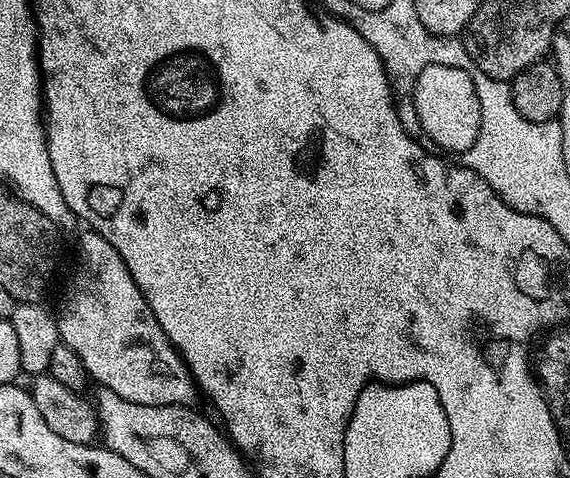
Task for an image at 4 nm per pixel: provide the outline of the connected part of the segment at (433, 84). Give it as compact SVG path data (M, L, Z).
M432 64L421 69L421 73L412 81L413 84L413 112L417 115L417 124L425 131L430 145L438 144L449 152L460 154L470 148L479 134L481 115L479 114L479 94L475 90L473 72L469 68L459 66L443 66Z

